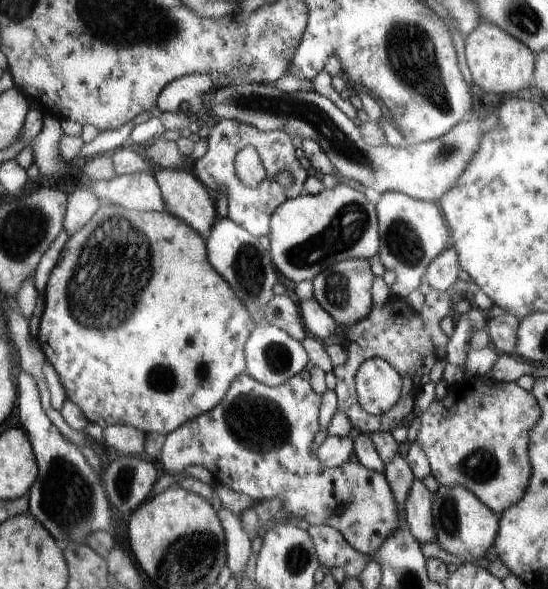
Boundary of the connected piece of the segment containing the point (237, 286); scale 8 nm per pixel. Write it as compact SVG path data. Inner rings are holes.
M218 217L209 237L205 240L207 261L211 267L228 283L237 299L251 314L263 311L270 299L273 299L273 287L279 282L277 269L270 258L270 250L265 249L259 238L231 221L228 217Z

